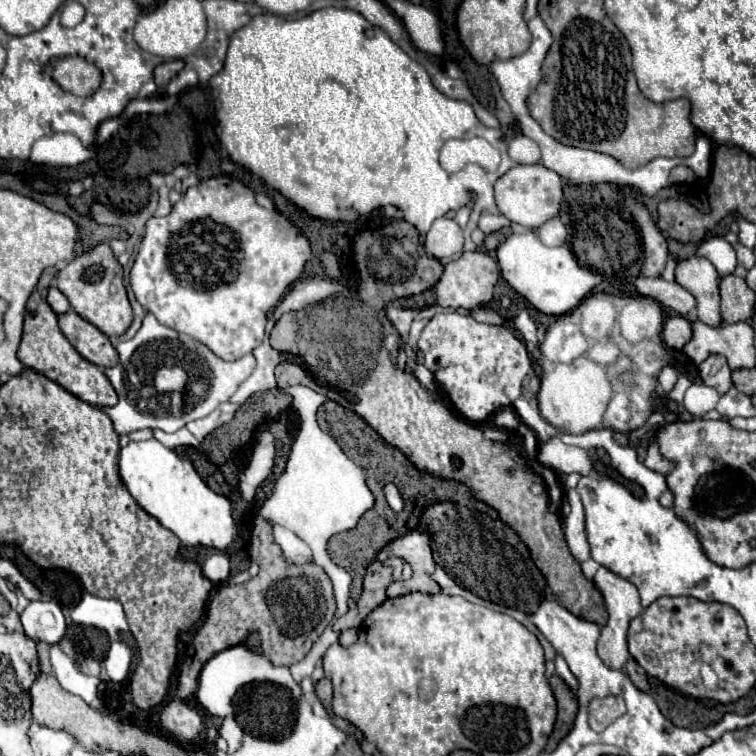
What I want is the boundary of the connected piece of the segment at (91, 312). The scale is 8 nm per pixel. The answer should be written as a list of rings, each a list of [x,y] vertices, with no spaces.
[[[107,242],[97,244],[93,250],[77,256],[57,274],[57,288],[69,298],[73,310],[95,324],[107,336],[121,336],[133,320],[131,304],[123,286],[123,268],[117,262]]]

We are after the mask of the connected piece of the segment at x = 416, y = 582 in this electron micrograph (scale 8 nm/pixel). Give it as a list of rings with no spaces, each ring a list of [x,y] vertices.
[[[413,530],[397,540],[389,542],[377,556],[377,560],[387,560],[389,556],[399,556],[413,568],[413,578],[405,582],[409,592],[423,592],[423,594],[437,594],[439,586],[431,578],[435,572],[435,562],[429,546],[427,532]]]

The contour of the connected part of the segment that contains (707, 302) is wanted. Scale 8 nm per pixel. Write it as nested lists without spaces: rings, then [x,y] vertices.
[[[691,256],[679,260],[675,268],[675,282],[697,298],[697,318],[709,326],[721,322],[719,314],[719,274],[709,260]]]

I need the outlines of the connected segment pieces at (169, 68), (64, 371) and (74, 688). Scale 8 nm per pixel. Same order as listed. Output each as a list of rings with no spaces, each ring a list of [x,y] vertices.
[[[171,60],[171,62],[159,64],[155,68],[155,82],[157,82],[157,86],[165,86],[183,66],[185,66],[183,60]]]
[[[45,268],[33,294],[29,296],[27,302],[27,310],[25,310],[25,328],[23,328],[23,340],[21,346],[17,350],[17,358],[23,362],[23,366],[33,368],[41,374],[45,374],[47,378],[51,378],[53,382],[61,384],[65,390],[69,390],[71,394],[75,394],[77,398],[85,400],[87,404],[93,406],[113,406],[117,404],[117,394],[115,388],[111,386],[111,382],[107,380],[107,376],[103,374],[103,370],[95,364],[91,364],[89,360],[85,360],[71,344],[69,340],[61,334],[59,326],[57,326],[57,314],[51,310],[51,306],[47,304],[47,290],[53,284],[57,274],[57,268]]]
[[[59,644],[51,646],[51,664],[53,664],[53,674],[59,680],[59,684],[71,692],[81,696],[89,706],[93,708],[101,708],[101,700],[97,694],[97,686],[99,686],[99,678],[97,676],[87,676],[79,670],[77,662],[73,658],[69,658]]]

